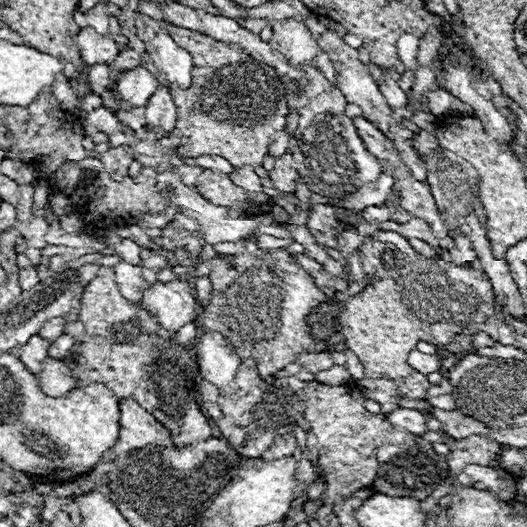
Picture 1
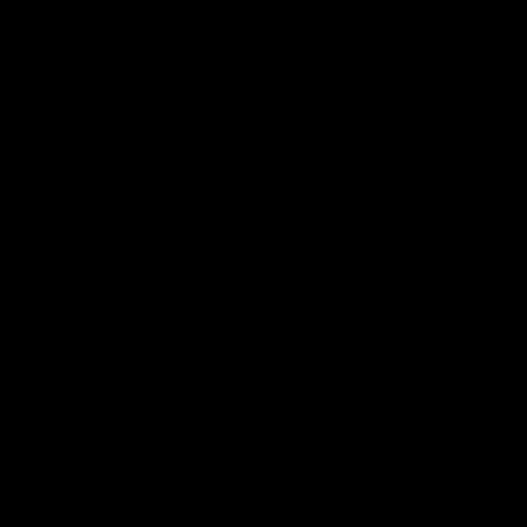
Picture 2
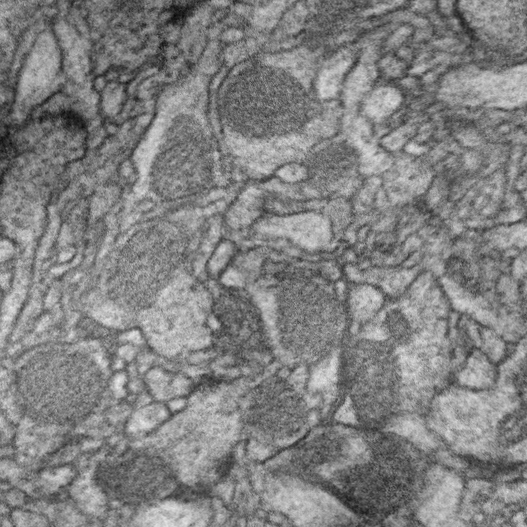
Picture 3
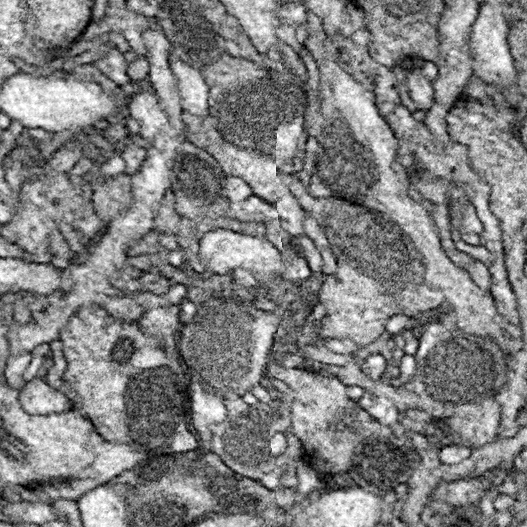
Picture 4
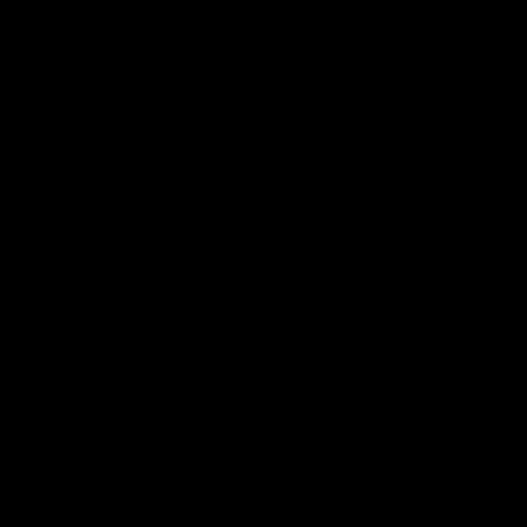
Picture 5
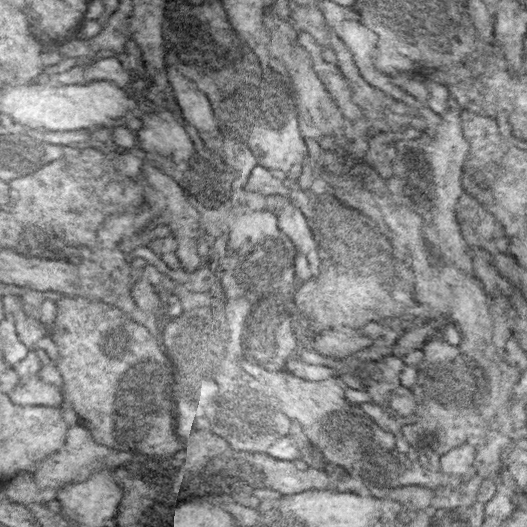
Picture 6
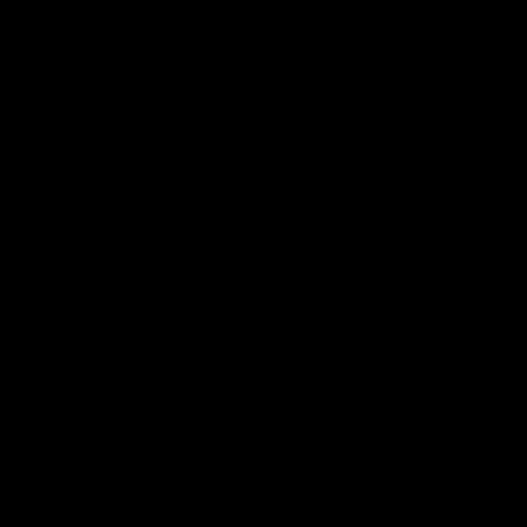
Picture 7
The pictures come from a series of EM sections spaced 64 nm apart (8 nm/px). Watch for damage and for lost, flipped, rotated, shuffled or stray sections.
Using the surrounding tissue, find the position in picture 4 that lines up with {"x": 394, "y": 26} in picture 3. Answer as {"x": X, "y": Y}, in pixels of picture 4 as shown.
{"x": 138, "y": 29}

